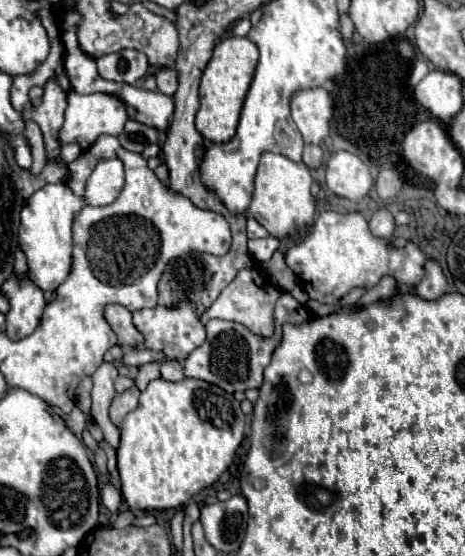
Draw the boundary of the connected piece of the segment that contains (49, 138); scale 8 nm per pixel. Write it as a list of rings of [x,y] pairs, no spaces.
[[[56,73],[46,85],[44,85],[44,97],[42,97],[42,105],[32,109],[24,109],[24,119],[34,119],[42,133],[44,133],[44,143],[46,143],[46,155],[48,159],[58,161],[58,153],[60,153],[60,143],[56,139],[58,129],[62,127],[64,121],[64,109],[66,109],[66,93],[62,91],[62,87],[58,85],[60,75]]]

